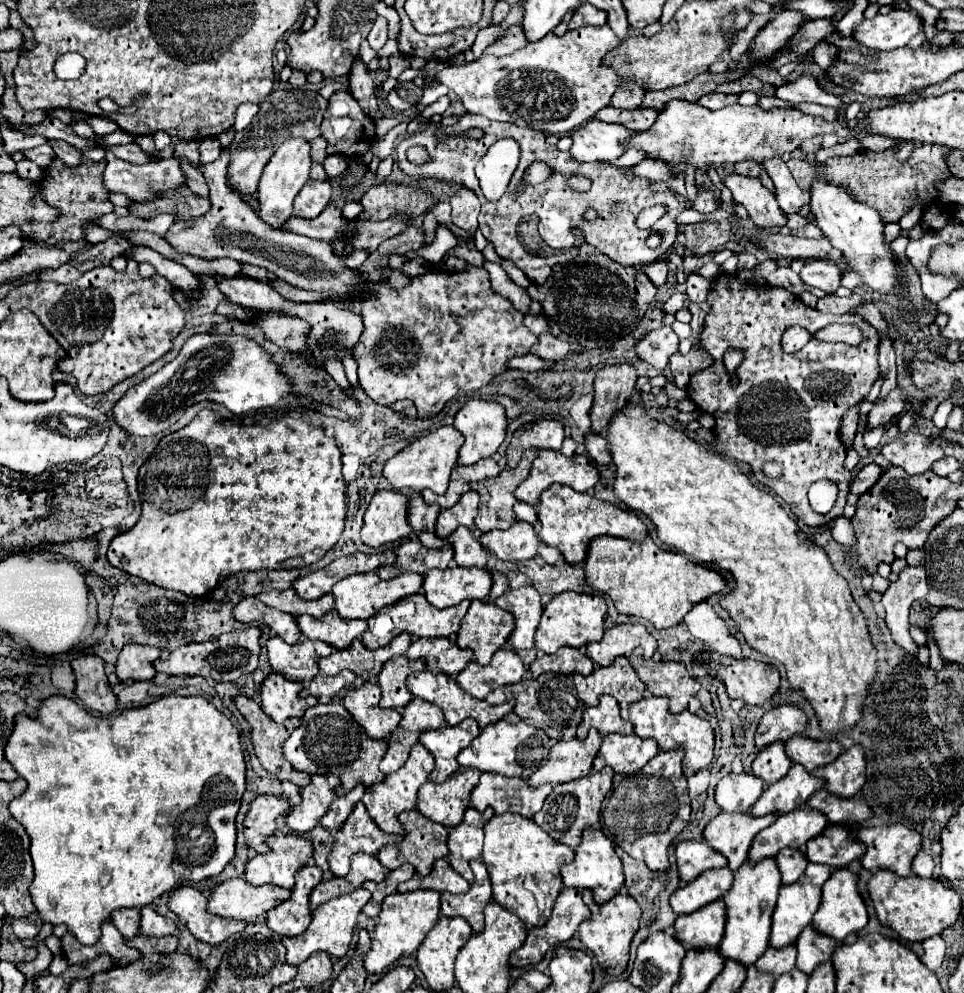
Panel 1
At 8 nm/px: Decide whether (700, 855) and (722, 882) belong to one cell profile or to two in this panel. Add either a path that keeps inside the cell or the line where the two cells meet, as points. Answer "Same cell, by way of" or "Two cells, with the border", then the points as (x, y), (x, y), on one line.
Two cells, with the border (688, 883), (693, 882), (695, 879), (698, 879), (698, 876), (701, 876), (704, 872), (713, 871), (714, 868), (718, 869), (727, 867)

